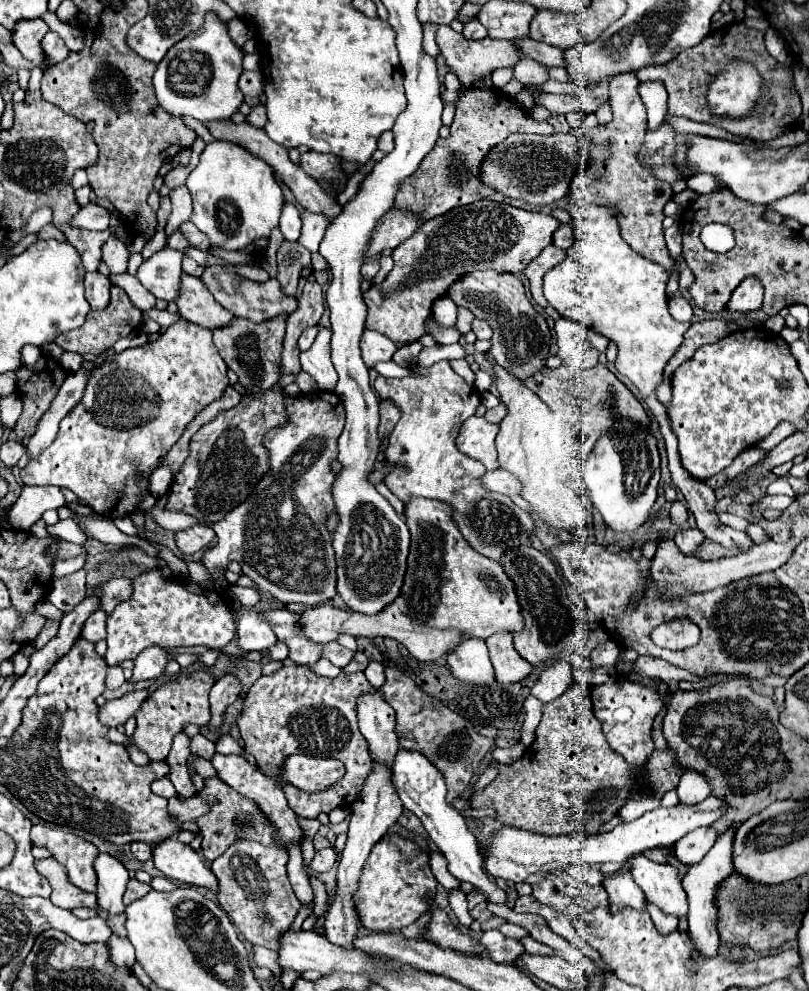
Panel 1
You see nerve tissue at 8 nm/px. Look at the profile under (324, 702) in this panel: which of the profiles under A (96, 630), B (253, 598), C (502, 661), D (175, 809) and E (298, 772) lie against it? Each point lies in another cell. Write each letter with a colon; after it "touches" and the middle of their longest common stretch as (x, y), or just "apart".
A: apart
B: apart
C: apart
D: apart
E: touches (312, 756)

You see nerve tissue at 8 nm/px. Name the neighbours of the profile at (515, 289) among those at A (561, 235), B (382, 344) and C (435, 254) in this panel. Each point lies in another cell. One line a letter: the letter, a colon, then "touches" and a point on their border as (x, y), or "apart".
A: apart
B: apart
C: touches (482, 270)

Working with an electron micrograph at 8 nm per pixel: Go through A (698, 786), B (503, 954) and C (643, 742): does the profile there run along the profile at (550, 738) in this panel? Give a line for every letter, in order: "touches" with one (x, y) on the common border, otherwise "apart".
A: touches (680, 779)
B: apart
C: touches (608, 741)

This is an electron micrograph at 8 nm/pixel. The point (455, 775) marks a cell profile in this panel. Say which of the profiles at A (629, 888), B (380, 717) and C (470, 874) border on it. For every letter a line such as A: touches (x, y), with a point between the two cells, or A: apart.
A: apart
B: touches (395, 716)
C: touches (437, 769)

